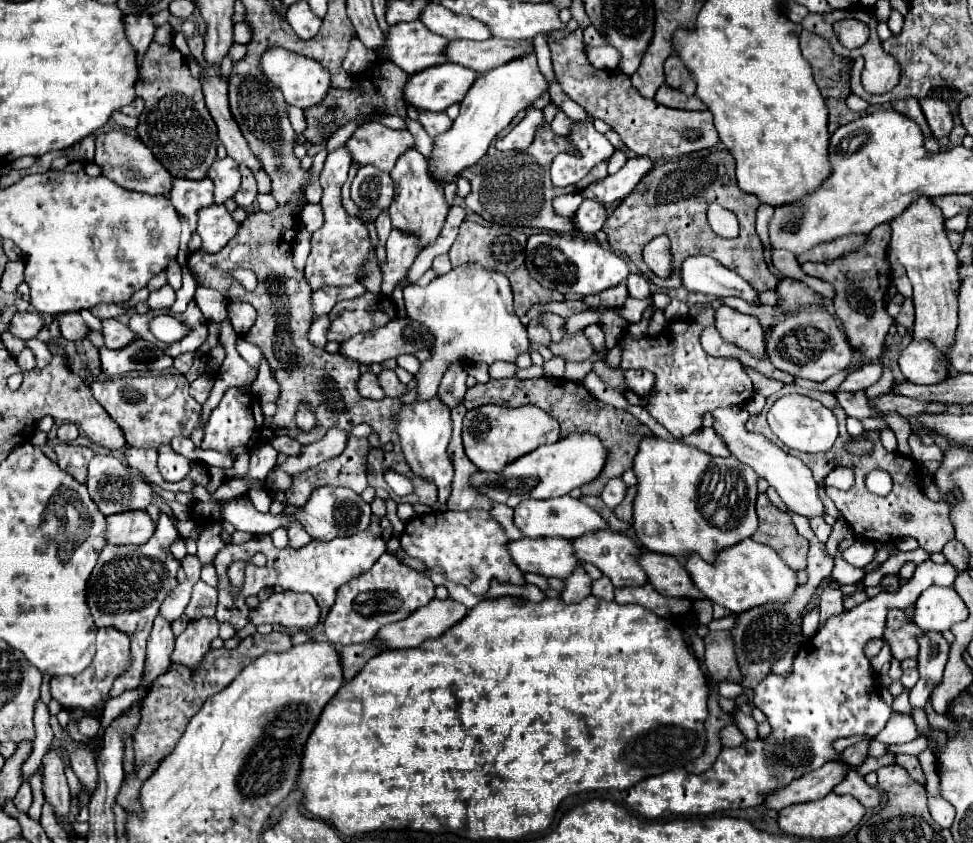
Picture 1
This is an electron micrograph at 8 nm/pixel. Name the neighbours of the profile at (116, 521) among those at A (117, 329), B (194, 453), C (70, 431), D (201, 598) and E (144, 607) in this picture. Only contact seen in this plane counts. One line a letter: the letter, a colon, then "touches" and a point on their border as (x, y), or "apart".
A: apart
B: apart
C: apart
D: apart
E: touches (132, 544)

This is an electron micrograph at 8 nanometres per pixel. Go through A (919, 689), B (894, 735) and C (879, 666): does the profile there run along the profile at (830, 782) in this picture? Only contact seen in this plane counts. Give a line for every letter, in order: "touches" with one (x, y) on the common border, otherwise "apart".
A: apart
B: apart
C: apart

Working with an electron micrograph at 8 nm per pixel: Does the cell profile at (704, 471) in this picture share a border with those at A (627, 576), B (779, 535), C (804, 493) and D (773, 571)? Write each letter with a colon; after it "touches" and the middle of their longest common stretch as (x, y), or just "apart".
A: touches (639, 542)
B: touches (755, 510)
C: touches (747, 465)
D: touches (717, 555)

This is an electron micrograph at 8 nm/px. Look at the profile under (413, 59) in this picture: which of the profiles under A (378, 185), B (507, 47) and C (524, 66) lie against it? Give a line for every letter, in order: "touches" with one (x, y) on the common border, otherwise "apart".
A: apart
B: touches (445, 51)
C: apart

